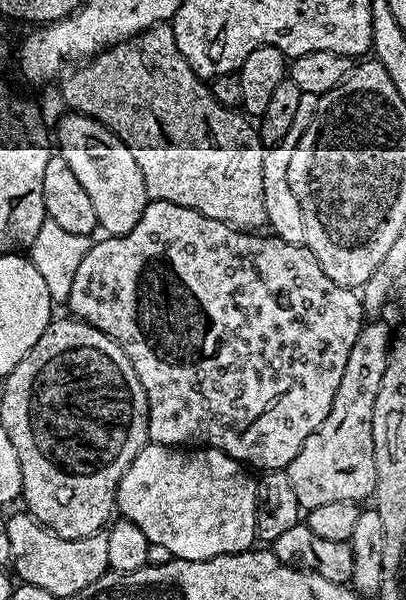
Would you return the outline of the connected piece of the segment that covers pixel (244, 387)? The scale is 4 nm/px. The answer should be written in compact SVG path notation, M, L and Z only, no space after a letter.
M149 201L148 205L144 207L138 224L134 224L134 228L130 228L130 232L115 236L104 236L101 237L101 242L93 241L89 245L86 256L82 256L82 264L78 267L78 273L74 275L74 285L70 288L70 296L66 303L67 313L71 317L78 318L80 321L98 328L106 336L113 338L122 348L122 352L126 352L130 364L134 364L134 372L138 372L138 380L142 380L142 388L146 392L146 400L148 401L149 443L177 448L211 448L221 450L226 452L226 456L238 460L245 467L251 468L256 472L287 470L288 465L294 460L294 456L298 456L302 444L306 444L306 436L310 436L310 432L314 432L322 424L322 420L326 420L326 416L330 412L330 404L334 404L334 392L338 392L338 384L342 384L342 372L346 372L346 360L350 360L350 348L354 348L354 340L358 340L360 329L366 324L364 303L361 295L351 286L334 284L334 280L330 280L330 276L326 276L326 272L322 272L322 264L318 264L314 252L310 252L308 246L303 244L295 246L281 238L275 236L263 238L262 235L263 233L260 232L238 230L222 220L210 220L210 216L202 216L202 212L194 212L190 208L182 208L178 204Z

